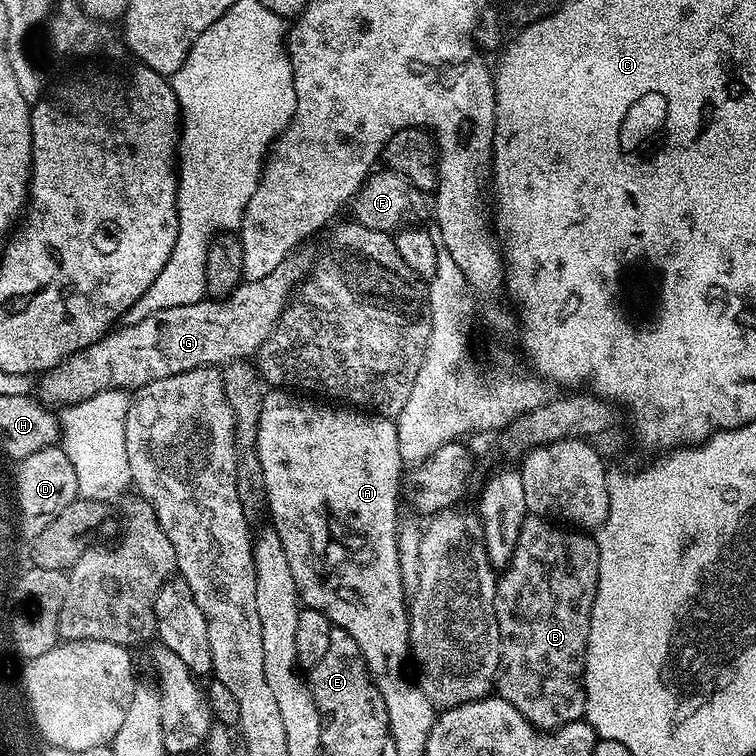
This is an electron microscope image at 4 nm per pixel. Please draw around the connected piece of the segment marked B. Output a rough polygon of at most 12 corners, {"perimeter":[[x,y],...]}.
{"perimeter":[[525,518],[496,582],[494,688],[583,717],[598,546]]}

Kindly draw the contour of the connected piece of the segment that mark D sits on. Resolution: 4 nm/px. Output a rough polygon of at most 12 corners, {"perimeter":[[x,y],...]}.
{"perimeter":[[63,447],[16,467],[14,504],[37,534],[77,499]]}

